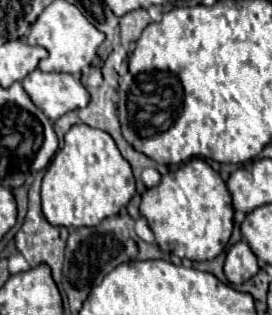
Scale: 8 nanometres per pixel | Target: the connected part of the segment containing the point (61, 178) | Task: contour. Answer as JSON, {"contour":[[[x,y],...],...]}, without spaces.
{"contour":[[[74,125],[64,137],[64,147],[50,161],[46,175],[42,179],[42,211],[50,225],[62,227],[94,227],[106,217],[114,217],[136,193],[134,175],[130,163],[120,155],[114,139],[100,129],[88,125]]]}

